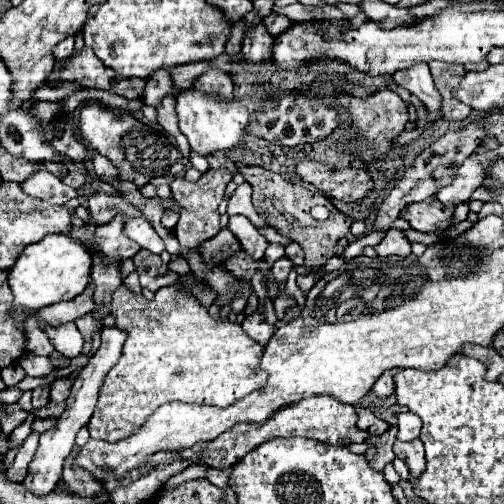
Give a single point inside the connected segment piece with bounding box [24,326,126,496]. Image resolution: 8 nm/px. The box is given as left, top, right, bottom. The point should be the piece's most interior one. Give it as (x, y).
(44, 472)

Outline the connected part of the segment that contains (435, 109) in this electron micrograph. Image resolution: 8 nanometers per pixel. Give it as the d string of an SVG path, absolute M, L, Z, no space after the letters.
M416 64L408 70L400 70L394 76L394 82L402 88L406 88L410 94L414 94L426 108L428 120L438 122L440 116L440 92L436 90L428 64Z

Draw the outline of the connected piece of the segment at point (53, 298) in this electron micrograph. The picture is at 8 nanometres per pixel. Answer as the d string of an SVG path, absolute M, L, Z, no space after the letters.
M48 234L40 242L24 248L16 264L10 268L8 284L14 294L14 308L22 306L28 310L40 310L62 300L72 300L76 294L82 294L90 282L92 270L92 250L84 242L64 236Z

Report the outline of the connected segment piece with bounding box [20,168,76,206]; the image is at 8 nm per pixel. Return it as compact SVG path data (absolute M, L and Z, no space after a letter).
M46 168L36 170L28 180L20 182L20 186L22 186L22 192L26 192L34 198L52 202L56 206L62 206L68 200L76 198L76 190L72 186L66 186L60 178L50 174Z

